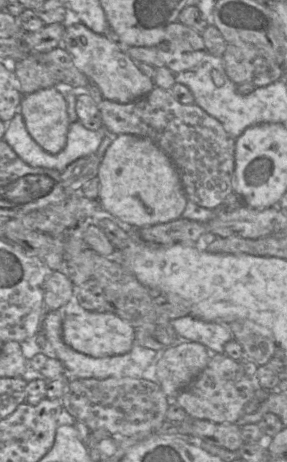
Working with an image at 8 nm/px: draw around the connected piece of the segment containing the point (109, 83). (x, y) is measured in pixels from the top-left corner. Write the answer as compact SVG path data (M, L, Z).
M80 22L65 28L59 47L70 54L74 65L99 88L104 99L130 103L146 96L155 87L154 81L136 67L113 35L109 38L97 34Z

